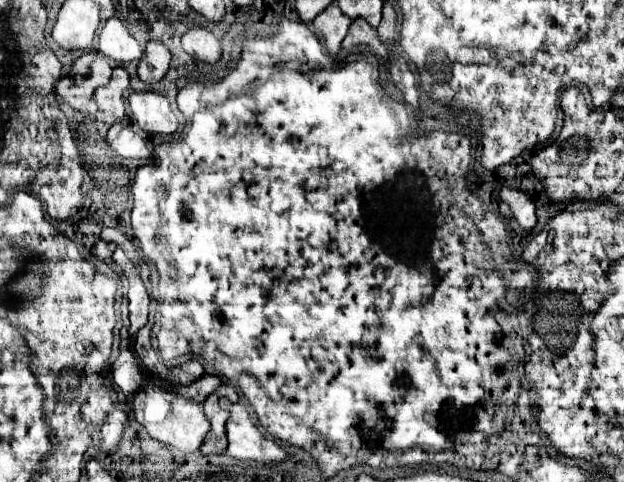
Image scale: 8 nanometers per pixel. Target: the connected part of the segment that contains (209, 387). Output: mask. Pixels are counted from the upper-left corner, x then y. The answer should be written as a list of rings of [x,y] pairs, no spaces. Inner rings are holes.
[[[205,375],[205,377],[197,379],[195,383],[201,383],[201,403],[203,403],[221,385],[221,379],[215,375]]]

